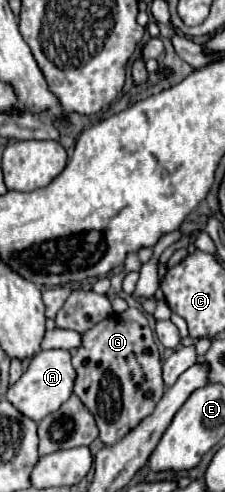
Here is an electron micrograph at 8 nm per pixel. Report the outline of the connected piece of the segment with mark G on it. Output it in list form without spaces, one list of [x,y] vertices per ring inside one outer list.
[[[129,307],[123,313],[113,313],[83,335],[83,345],[73,355],[77,371],[75,395],[95,415],[99,439],[113,445],[123,439],[133,427],[153,413],[165,393],[161,379],[161,357],[153,339],[153,331],[141,309]]]

